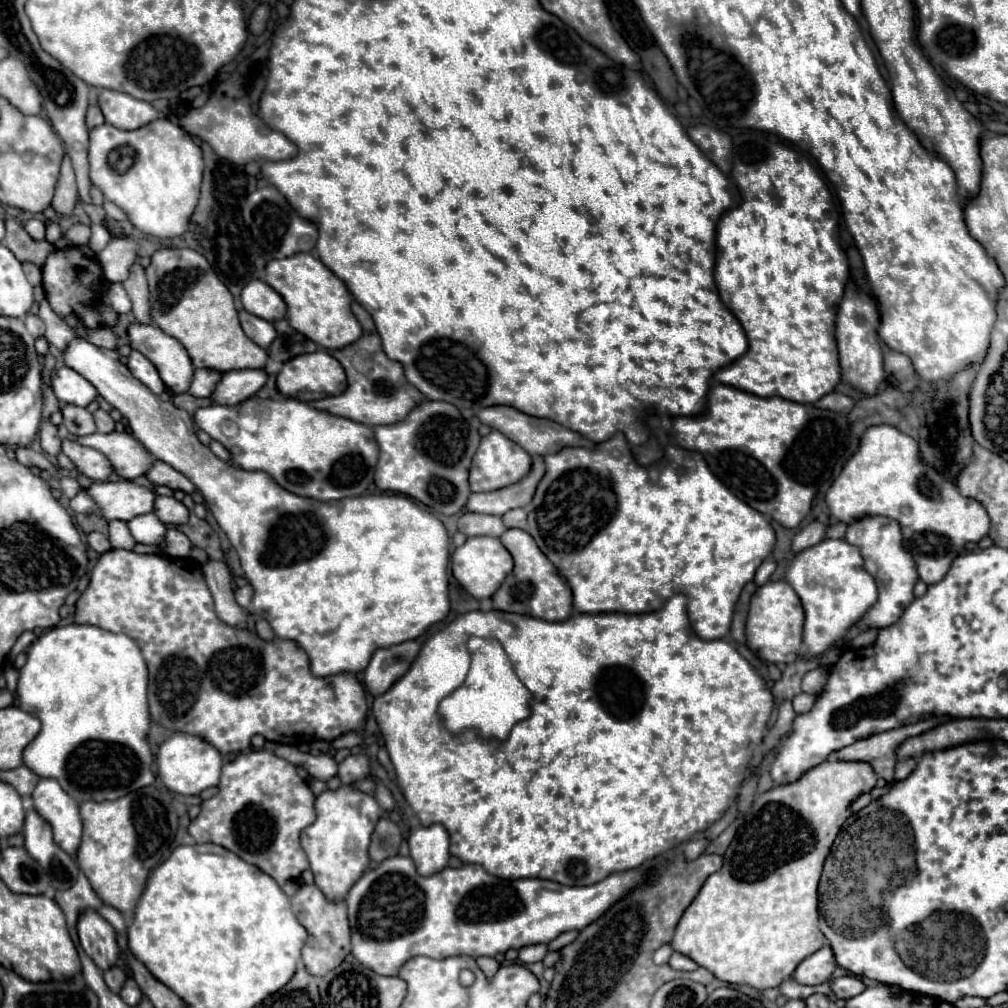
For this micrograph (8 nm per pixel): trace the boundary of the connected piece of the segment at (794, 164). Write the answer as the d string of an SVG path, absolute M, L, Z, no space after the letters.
M777 144L777 154L771 156L771 158L767 158L765 162L747 164L747 162L735 160L733 162L731 176L733 176L733 180L739 186L739 192L743 196L743 202L741 202L741 206L729 210L721 218L721 222L717 224L715 282L717 282L717 288L719 288L719 294L721 294L723 304L741 322L741 326L743 326L743 330L747 334L747 340L749 340L749 350L741 358L737 358L731 366L721 368L715 374L715 380L723 382L723 384L729 384L733 388L751 392L755 396L761 396L761 398L779 396L779 398L793 400L793 402L799 402L799 404L815 404L825 394L833 392L833 388L841 380L841 366L839 366L839 354L837 354L837 342L835 342L835 316L837 316L837 308L839 308L839 302L841 302L841 296L843 296L843 288L845 288L845 284L849 280L849 260L847 260L847 254L843 252L843 248L839 244L839 237L837 236L838 220L836 219L836 222L827 222L831 218L831 214L827 214L827 212L835 209L834 204L831 203L830 191L827 190L827 184L823 182L821 174L811 166L811 162L805 156L797 154L793 148L787 148L783 144Z

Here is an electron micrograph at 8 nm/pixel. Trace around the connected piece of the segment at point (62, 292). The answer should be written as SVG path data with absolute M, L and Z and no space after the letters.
M55 248L53 252L49 252L41 270L43 270L45 296L57 316L67 318L69 314L75 314L81 320L81 324L87 326L89 330L103 326L97 302L99 302L101 294L105 292L107 282L105 282L105 274L101 270L101 262L97 258L87 256L79 248Z

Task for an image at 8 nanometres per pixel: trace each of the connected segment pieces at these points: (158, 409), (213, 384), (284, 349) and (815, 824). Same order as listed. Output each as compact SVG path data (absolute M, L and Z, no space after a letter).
M75 338L61 354L65 366L87 378L97 392L127 418L135 438L139 438L157 460L187 474L199 488L207 500L207 508L237 550L245 579L255 588L251 610L271 624L277 638L295 640L307 652L315 676L325 678L339 672L363 672L377 648L415 640L433 624L447 618L451 610L447 580L449 534L443 522L425 506L405 494L365 494L331 504L289 494L265 472L247 472L219 460L197 440L191 416L175 408L173 402L161 400L133 378L115 350L105 350L85 338Z
M195 370L189 394L199 398L209 398L217 388L217 382L221 380L221 376L223 374L217 374L217 370Z
M285 318L277 320L273 326L277 330L277 338L269 346L269 358L271 360L287 362L299 354L307 354L307 352L317 350L317 344L313 340L305 338L303 334L299 334L297 330L293 330Z
M827 760L807 770L799 780L779 784L761 794L745 814L741 832L737 830L735 840L739 842L733 842L727 848L723 868L705 880L695 900L683 912L675 928L671 948L695 960L727 984L747 984L757 990L767 990L789 978L803 958L811 956L825 944L817 912L817 884L821 868L841 824L851 816L851 802L861 794L871 792L875 782L877 776L865 762Z

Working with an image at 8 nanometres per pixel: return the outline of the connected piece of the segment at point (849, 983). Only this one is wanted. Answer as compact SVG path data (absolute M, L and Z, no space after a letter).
M843 976L843 978L831 980L831 988L833 988L833 992L835 992L837 998L849 1000L849 998L861 994L867 986L857 976Z

